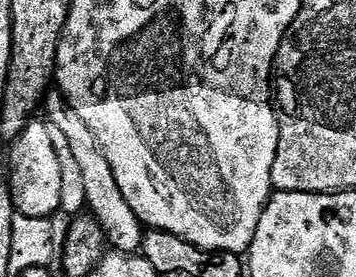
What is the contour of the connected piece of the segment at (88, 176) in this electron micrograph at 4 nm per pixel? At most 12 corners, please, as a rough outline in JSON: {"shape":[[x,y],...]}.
{"shape":[[49,96],[51,122],[82,169],[89,208],[121,254],[145,228],[81,116]]}

